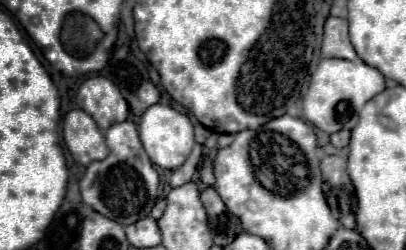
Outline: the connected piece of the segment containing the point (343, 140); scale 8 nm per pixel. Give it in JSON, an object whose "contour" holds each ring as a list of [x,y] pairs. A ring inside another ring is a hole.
{"contour":[[[340,130],[338,134],[332,134],[332,136],[330,136],[330,142],[332,142],[332,146],[334,146],[336,150],[344,150],[344,148],[348,148],[348,144],[350,144],[350,132],[348,132],[348,130]]]}

